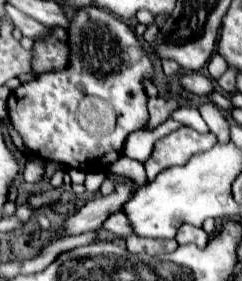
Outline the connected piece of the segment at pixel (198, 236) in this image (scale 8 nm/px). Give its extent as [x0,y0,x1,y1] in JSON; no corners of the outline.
[177,224,209,246]

